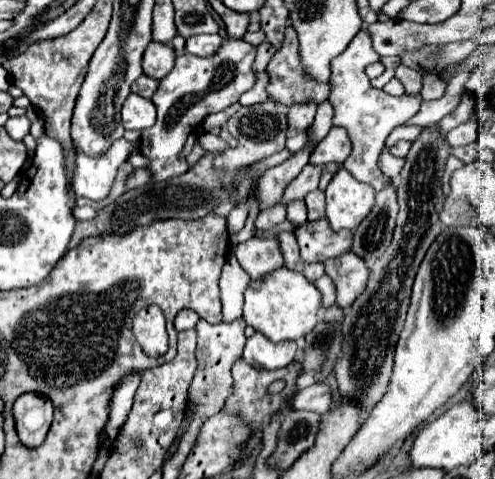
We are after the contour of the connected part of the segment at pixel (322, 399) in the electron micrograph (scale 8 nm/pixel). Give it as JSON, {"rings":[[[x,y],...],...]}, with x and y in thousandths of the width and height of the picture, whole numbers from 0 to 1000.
{"rings":[[[634,800],[618,812],[606,812],[590,837],[594,854],[618,854],[618,858],[634,858],[634,862],[663,862],[671,854],[675,837],[671,837],[671,820],[667,820],[667,804],[663,800]]]}

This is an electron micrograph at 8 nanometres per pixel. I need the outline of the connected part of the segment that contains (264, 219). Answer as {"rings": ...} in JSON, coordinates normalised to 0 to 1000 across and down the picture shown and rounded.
{"rings":[[[558,428],[554,436],[537,436],[521,449],[521,457],[513,466],[513,482],[545,482],[549,474],[558,474],[570,461],[578,461],[578,432]]]}

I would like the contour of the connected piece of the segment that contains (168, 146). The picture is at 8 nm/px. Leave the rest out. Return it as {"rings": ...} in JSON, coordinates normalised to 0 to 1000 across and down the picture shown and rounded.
{"rings":[[[453,81],[432,119],[392,119],[376,106],[356,119],[352,144],[323,169],[307,203],[307,215],[319,228],[319,248],[307,265],[291,269],[283,286],[283,324],[303,332],[295,353],[303,357],[307,378],[335,378],[380,357],[376,332],[364,328],[380,282],[408,257],[416,240],[440,236],[477,215],[485,198],[513,177],[513,115],[517,98],[493,81]]]}

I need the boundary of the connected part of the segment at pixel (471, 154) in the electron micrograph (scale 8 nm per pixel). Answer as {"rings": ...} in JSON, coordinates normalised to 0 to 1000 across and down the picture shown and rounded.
{"rings":[[[954,299],[954,303],[941,303],[941,307],[921,307],[921,311],[913,311],[913,324],[921,324],[925,332],[933,332],[937,340],[958,340],[966,328],[962,328],[962,319],[966,319],[966,311],[962,311],[962,299]]]}

